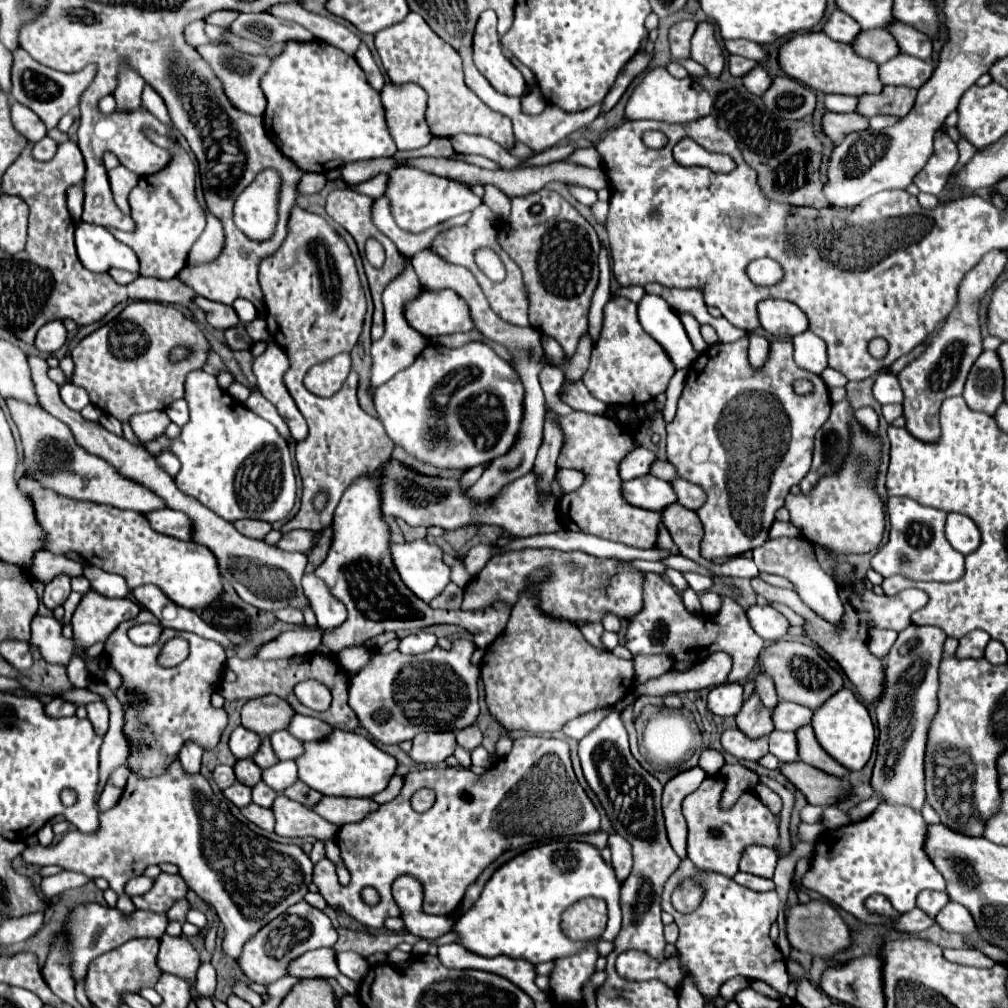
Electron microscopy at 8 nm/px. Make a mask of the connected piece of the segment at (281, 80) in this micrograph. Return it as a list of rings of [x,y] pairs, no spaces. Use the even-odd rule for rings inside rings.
[[[322,41],[286,43],[282,55],[272,59],[270,71],[264,75],[262,91],[268,99],[264,126],[268,129],[270,139],[286,157],[308,173],[328,173],[330,169],[338,169],[350,161],[392,157],[398,151],[388,133],[384,111],[380,111],[380,93],[368,85],[366,75],[356,59],[332,45]]]

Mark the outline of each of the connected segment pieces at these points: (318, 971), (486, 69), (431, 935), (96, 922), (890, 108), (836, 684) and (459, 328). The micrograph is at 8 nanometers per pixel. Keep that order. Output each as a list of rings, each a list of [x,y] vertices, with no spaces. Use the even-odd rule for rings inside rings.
[[[316,949],[300,955],[292,965],[288,965],[288,975],[292,977],[326,977],[336,979],[350,995],[358,993],[358,983],[344,977],[336,967],[336,951],[334,949]]]
[[[484,11],[478,19],[474,33],[474,63],[478,71],[490,81],[490,85],[500,93],[512,97],[520,97],[524,93],[526,81],[504,55],[500,45],[494,11]]]
[[[400,875],[396,879],[396,885],[392,887],[392,895],[402,911],[402,921],[412,935],[422,939],[438,939],[452,929],[452,917],[426,915],[422,911],[424,889],[420,879],[416,879],[414,875]]]
[[[74,903],[66,915],[66,923],[68,923],[70,949],[72,949],[72,957],[74,957],[72,959],[72,977],[78,981],[86,975],[86,969],[92,959],[96,959],[98,955],[102,955],[110,949],[116,949],[118,945],[126,943],[128,939],[134,939],[134,937],[160,939],[166,931],[168,917],[166,917],[166,913],[146,913],[142,909],[136,909],[134,913],[124,917],[124,913],[120,913],[118,909],[106,909],[98,903],[86,903],[86,905]]]
[[[884,87],[884,91],[878,95],[858,97],[858,113],[864,117],[874,117],[874,115],[904,117],[914,107],[916,93],[918,91],[910,87]]]
[[[780,639],[774,645],[766,647],[760,657],[762,657],[764,673],[774,679],[778,697],[784,701],[794,701],[816,711],[824,701],[828,701],[844,685],[842,675],[812,645]]]
[[[450,289],[444,291],[422,291],[404,309],[404,315],[416,331],[426,337],[466,333],[474,329],[474,321],[468,313],[468,305],[456,297]]]

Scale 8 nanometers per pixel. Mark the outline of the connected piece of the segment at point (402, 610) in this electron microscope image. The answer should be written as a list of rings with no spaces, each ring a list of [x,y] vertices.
[[[374,469],[364,477],[358,477],[342,495],[334,521],[332,521],[332,545],[328,557],[316,575],[326,581],[332,595],[338,597],[348,609],[348,621],[356,635],[362,633],[362,641],[368,641],[384,631],[408,631],[424,629],[436,623],[450,623],[464,627],[474,635],[474,643],[486,649],[506,627],[510,609],[504,603],[496,603],[492,609],[482,611],[440,611],[420,601],[396,573],[390,553],[390,525],[380,511],[380,471]]]

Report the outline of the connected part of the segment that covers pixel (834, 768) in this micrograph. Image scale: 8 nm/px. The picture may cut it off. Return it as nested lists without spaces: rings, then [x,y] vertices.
[[[802,727],[798,729],[796,733],[798,737],[798,751],[800,751],[800,761],[808,763],[808,765],[814,765],[816,769],[824,771],[824,773],[830,773],[830,775],[836,775],[836,777],[848,777],[848,769],[842,767],[836,759],[832,759],[822,747],[820,743],[816,741],[814,737],[814,731],[812,727]]]

